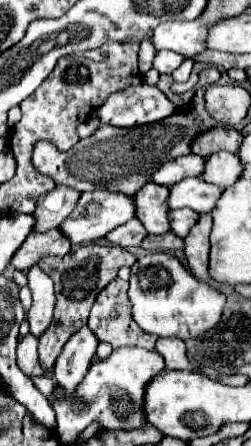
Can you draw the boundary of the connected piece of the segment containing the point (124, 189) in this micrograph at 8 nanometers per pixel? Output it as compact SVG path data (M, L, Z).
M199 88L193 102L175 112L173 116L145 124L135 128L113 128L109 124L101 124L89 138L79 140L69 152L59 152L51 142L37 142L33 152L33 164L41 174L53 178L55 184L63 184L75 188L79 192L95 190L97 186L105 186L107 190L115 190L121 194L135 194L143 184L149 182L153 170L157 170L163 162L173 160L189 152L193 138L197 138L203 130L211 126L219 126L205 110L205 88Z

